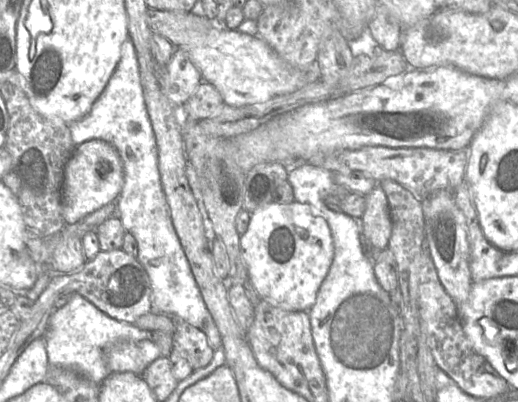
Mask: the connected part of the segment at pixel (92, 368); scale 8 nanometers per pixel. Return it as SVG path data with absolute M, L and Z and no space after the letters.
M72 294L65 305L51 313L42 338L50 365L73 369L100 385L112 374L107 364L107 349L122 341L150 339L151 332L113 319L81 295Z

